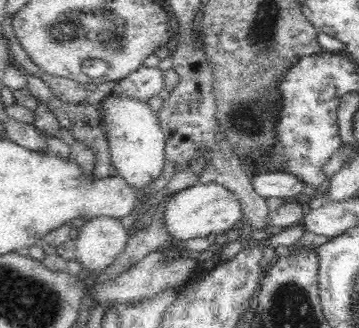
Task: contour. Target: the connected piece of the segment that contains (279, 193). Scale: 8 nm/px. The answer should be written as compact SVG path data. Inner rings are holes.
M285 171L258 172L251 179L254 191L266 199L266 197L281 197L286 200L302 199L302 191L307 186L295 175Z

